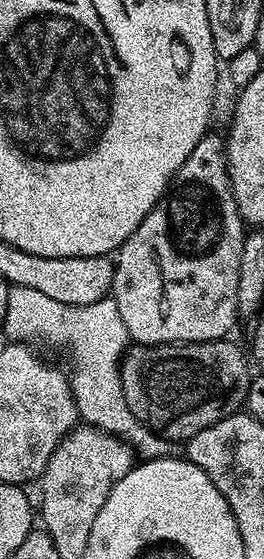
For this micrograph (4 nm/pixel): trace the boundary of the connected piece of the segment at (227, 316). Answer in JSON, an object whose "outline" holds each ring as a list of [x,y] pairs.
{"outline":[[[215,134],[203,136],[198,142],[198,146],[194,146],[190,158],[186,158],[186,162],[182,162],[182,166],[176,171],[176,176],[172,179],[166,194],[161,196],[150,210],[150,214],[146,214],[146,218],[140,223],[138,230],[134,230],[134,234],[130,234],[130,238],[126,238],[126,242],[115,253],[116,269],[110,296],[117,302],[118,311],[122,314],[129,337],[136,344],[199,344],[202,340],[225,339],[231,333],[228,331],[231,330],[232,323],[238,320],[236,311],[238,306],[238,262],[242,262],[242,246],[245,235],[246,225],[244,219],[240,217],[240,211],[230,186],[228,164],[224,161],[224,140],[216,137]]]}

